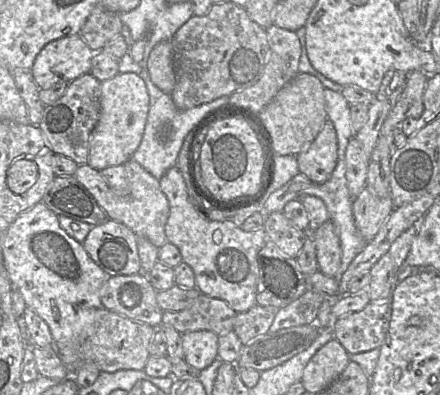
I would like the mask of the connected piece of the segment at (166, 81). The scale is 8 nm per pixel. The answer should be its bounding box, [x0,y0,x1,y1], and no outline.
[147,40,176,94]

